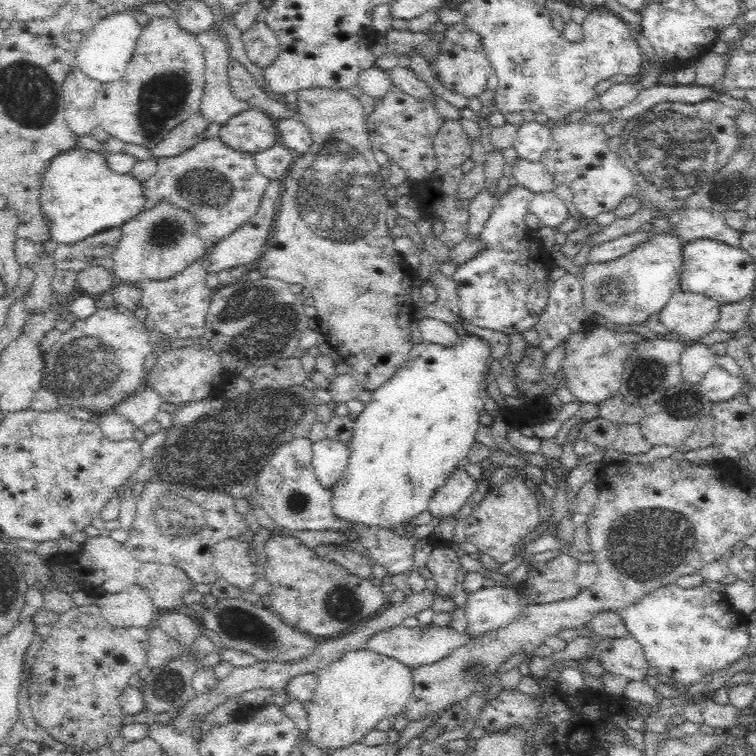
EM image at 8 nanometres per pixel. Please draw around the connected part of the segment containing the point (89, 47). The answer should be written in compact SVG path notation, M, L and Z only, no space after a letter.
M131 10L117 12L92 26L89 36L80 44L75 57L77 68L89 78L104 83L114 83L121 80L126 68L134 56L136 44L141 36L142 26L136 21Z

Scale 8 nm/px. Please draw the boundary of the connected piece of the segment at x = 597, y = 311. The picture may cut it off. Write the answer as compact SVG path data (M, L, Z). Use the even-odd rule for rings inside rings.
M657 231L628 254L608 263L590 264L581 268L578 281L582 285L582 303L586 315L602 315L617 326L643 324L654 313L667 305L674 290L679 287L682 262L682 244L678 237Z

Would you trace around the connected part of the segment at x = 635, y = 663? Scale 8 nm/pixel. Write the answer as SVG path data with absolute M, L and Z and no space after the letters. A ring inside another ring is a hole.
M632 635L613 639L611 647L595 657L604 673L625 677L629 682L640 681L647 676L649 663L641 644Z

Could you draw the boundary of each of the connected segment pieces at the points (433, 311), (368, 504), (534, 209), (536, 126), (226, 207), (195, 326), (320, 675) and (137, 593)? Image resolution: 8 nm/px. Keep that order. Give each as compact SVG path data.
M439 271L430 274L430 281L434 283L438 300L432 304L423 306L424 314L428 318L433 318L445 322L446 324L461 324L462 316L460 316L460 297L454 281L448 280Z
M462 336L454 346L446 348L440 344L432 344L428 341L422 341L415 344L410 354L408 355L405 364L398 369L390 380L381 384L375 391L371 393L371 401L365 404L364 410L356 416L353 421L353 435L347 442L349 457L347 467L339 478L338 482L330 489L331 505L334 510L334 516L340 521L348 523L348 525L362 525L362 527L379 527L393 530L404 525L418 514L427 510L431 496L438 488L446 484L448 476L452 474L452 470L458 466L458 462L468 456L470 448L475 443L475 436L480 423L480 415L484 414L484 401L488 398L486 393L486 385L484 382L484 372L489 369L488 359L491 352L488 346L488 341L480 339L478 336Z
M555 192L533 194L529 202L529 212L536 214L543 226L555 229L569 216L567 206Z
M532 121L519 127L512 146L519 154L519 158L536 162L540 161L542 155L551 148L552 144L553 137L549 127Z
M220 137L205 138L178 156L162 156L158 159L156 166L157 172L154 176L143 183L145 208L154 208L156 204L165 202L190 212L199 222L197 235L204 241L204 244L207 244L208 256L215 244L224 240L226 236L230 236L236 228L248 222L250 216L258 212L264 192L270 184L270 180L266 179L257 169L252 153L238 152L234 148L228 148Z
M196 259L182 272L166 280L152 281L141 280L134 286L140 289L140 306L148 310L148 315L143 321L148 331L156 331L166 336L168 341L176 339L198 339L204 336L206 328L206 315L212 302L216 289L206 285L206 264L208 260Z
M362 648L346 652L340 659L316 672L317 684L312 698L305 705L309 730L304 737L312 746L325 753L334 752L338 748L346 748L360 740L376 728L384 718L393 719L403 711L413 691L412 670L395 659L376 654L373 650Z
M138 586L116 595L97 595L96 605L108 624L122 628L149 628L159 613L148 593Z

